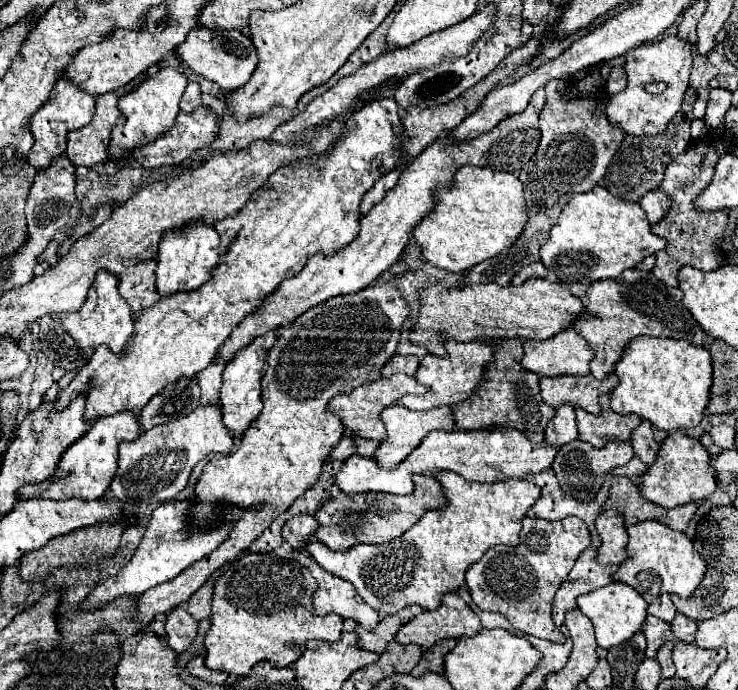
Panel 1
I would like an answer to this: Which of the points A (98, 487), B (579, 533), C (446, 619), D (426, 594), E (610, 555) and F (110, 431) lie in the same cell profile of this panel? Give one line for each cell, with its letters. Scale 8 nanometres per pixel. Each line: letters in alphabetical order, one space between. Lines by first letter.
A F
B
C
D
E

